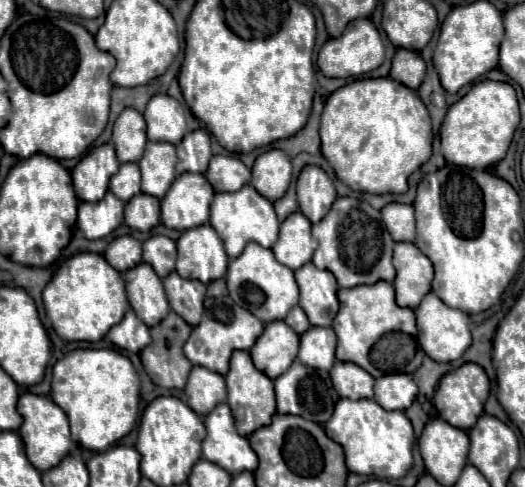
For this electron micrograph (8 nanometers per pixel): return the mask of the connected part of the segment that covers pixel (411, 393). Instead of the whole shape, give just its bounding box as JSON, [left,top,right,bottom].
[374,374,417,410]

